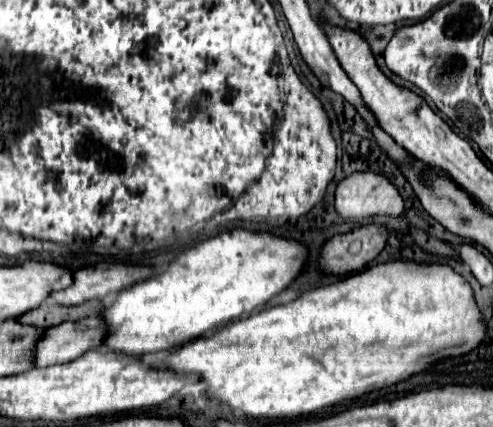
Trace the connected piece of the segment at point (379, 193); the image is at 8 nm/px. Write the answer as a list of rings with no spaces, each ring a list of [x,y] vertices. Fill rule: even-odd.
[[[352,173],[336,187],[336,211],[346,219],[402,215],[404,197],[386,175]]]

